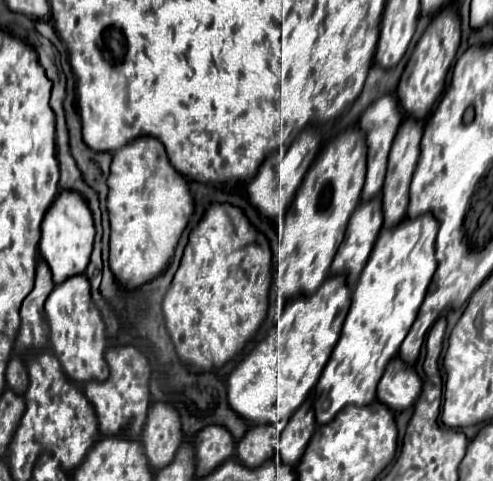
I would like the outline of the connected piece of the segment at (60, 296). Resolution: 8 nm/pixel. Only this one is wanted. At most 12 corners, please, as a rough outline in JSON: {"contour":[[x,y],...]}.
{"contour":[[84,273],[46,299],[50,343],[74,383],[104,381],[106,325]]}

